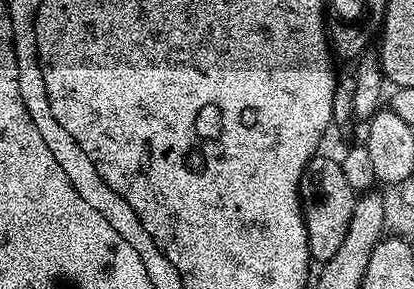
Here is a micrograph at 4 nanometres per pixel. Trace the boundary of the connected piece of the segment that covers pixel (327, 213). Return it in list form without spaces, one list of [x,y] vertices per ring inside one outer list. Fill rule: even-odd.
[[[324,154],[313,155],[300,178],[300,211],[304,214],[308,253],[320,265],[330,261],[330,257],[334,257],[334,253],[338,253],[338,248],[342,246],[346,229],[350,229],[350,213],[354,213],[358,198],[357,192],[350,189],[342,173],[340,159],[331,159]]]

